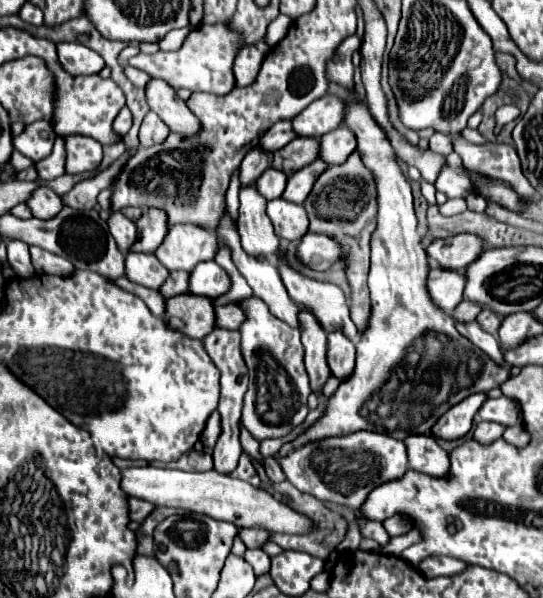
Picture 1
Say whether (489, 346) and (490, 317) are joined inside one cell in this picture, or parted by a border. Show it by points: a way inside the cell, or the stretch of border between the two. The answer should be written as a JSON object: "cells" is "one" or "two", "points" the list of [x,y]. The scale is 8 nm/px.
{"cells":"two","points":[[475,321],[479,324],[480,328],[483,328],[486,332],[492,333],[496,336]]}

